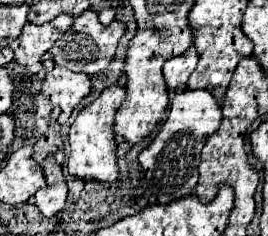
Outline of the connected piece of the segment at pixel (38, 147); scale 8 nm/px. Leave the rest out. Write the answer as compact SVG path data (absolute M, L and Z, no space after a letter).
M51 127L47 129L47 133L35 143L35 151L33 151L33 159L37 163L41 163L45 159L47 153L53 153L53 157L63 163L63 143L61 143L61 135L59 135L59 127Z

